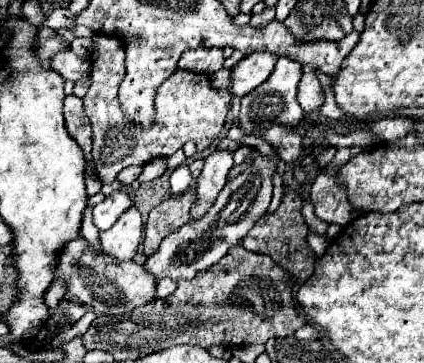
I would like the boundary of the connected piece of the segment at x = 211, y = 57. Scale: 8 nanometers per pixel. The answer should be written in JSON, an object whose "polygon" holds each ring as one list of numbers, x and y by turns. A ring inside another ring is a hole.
{"polygon":[[197,48,189,50,181,56,179,68,191,72,217,72,223,68,225,56,219,48]]}

